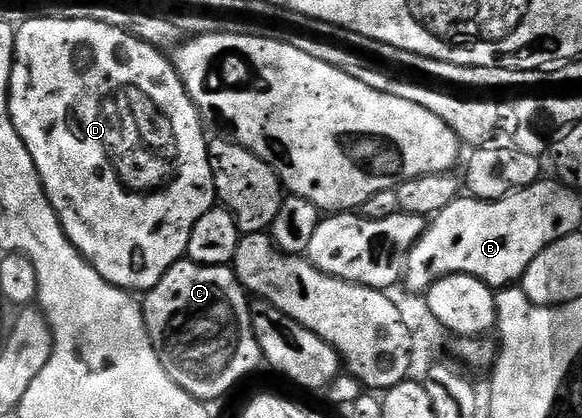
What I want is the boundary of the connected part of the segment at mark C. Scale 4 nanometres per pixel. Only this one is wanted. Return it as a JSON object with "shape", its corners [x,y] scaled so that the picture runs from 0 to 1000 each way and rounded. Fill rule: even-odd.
{"shape":[[[325,617],[304,622],[268,675],[268,684],[249,701],[242,730],[244,763],[251,770],[251,797],[289,895],[311,928],[349,962],[363,962],[405,923],[409,880],[428,880],[433,895],[445,888],[452,868],[450,840],[430,778],[431,720],[426,701],[409,672],[400,639],[385,632],[340,632]]]}

